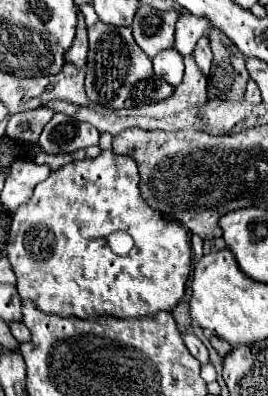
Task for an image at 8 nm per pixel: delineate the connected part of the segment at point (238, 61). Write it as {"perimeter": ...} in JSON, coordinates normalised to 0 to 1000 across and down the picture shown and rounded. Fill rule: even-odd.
{"perimeter":[[[784,73],[784,119],[799,129],[791,174],[776,189],[776,250],[903,255],[925,210],[910,139],[813,73]]]}

